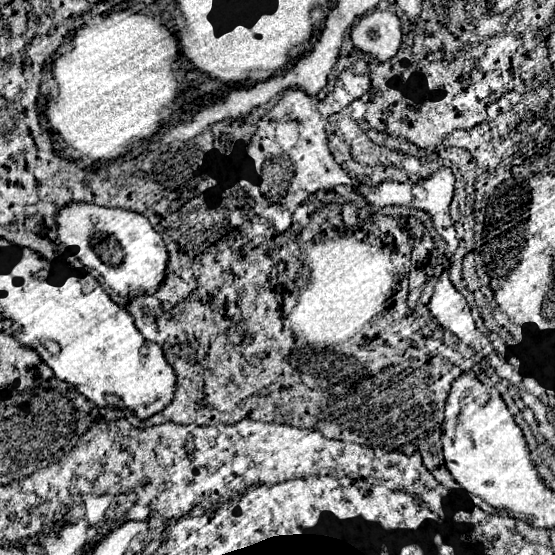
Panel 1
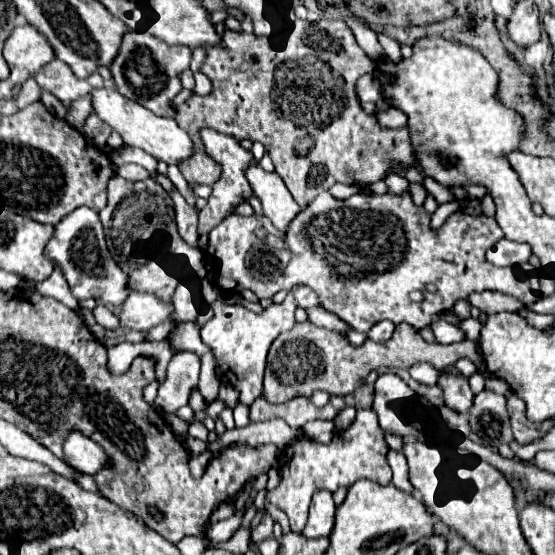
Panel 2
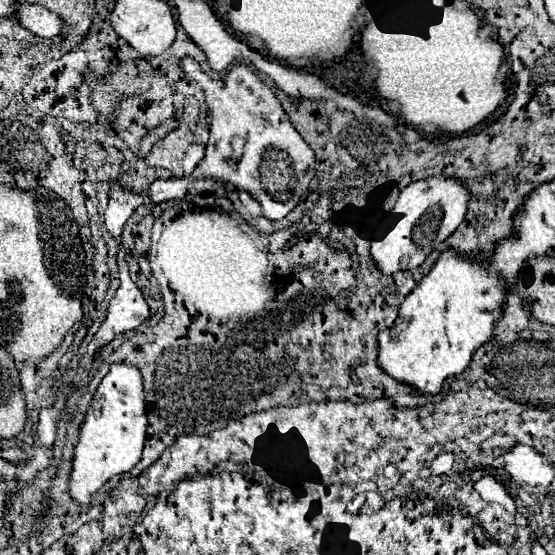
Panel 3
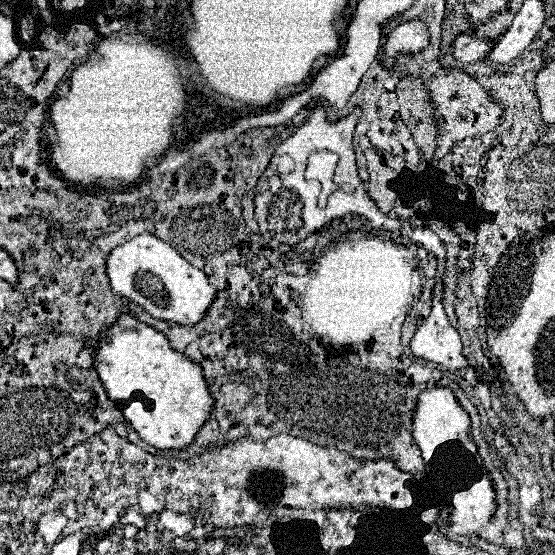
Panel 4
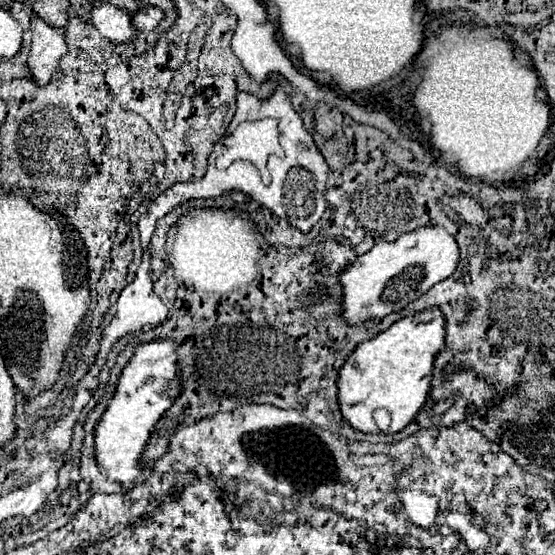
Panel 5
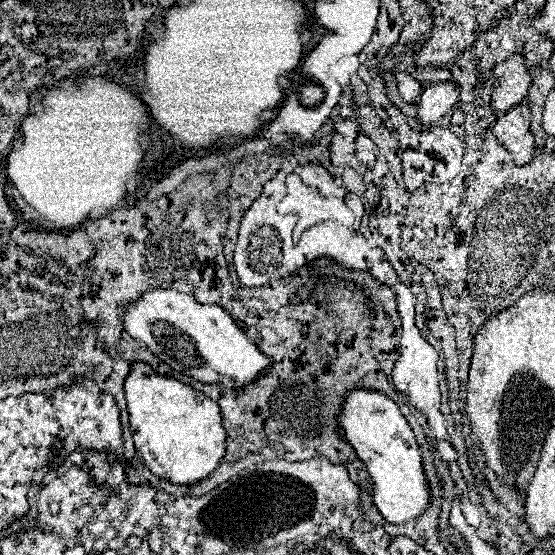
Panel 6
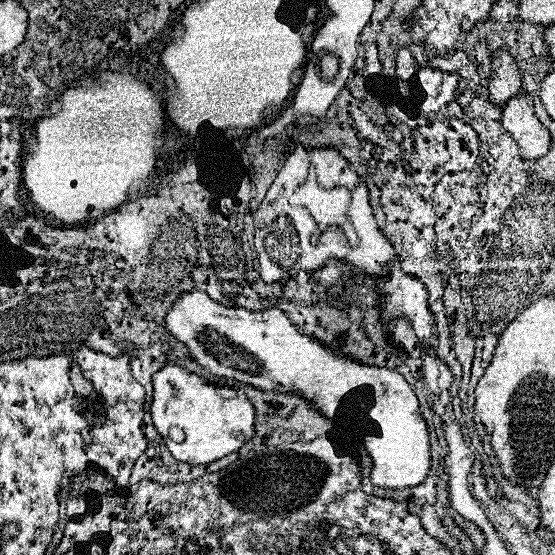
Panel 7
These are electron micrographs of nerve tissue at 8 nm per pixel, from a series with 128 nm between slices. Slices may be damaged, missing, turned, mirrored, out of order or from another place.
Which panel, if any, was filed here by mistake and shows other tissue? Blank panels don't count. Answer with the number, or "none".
2

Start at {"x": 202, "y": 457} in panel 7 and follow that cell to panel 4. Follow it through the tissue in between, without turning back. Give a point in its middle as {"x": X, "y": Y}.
{"x": 163, "y": 393}

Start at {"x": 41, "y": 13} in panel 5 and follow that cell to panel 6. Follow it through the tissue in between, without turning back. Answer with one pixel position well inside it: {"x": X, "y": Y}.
{"x": 512, "y": 82}

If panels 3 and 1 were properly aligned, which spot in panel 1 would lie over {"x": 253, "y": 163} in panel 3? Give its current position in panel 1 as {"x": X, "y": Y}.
{"x": 294, "y": 180}

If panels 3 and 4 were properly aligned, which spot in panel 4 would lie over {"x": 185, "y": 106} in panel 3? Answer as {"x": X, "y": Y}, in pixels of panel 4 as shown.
{"x": 374, "y": 136}

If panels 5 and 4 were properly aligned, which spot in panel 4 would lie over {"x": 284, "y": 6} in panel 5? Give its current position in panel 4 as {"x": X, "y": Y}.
{"x": 311, "y": 39}

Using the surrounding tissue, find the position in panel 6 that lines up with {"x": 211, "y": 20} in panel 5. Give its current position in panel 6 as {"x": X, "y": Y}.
{"x": 365, "y": 74}

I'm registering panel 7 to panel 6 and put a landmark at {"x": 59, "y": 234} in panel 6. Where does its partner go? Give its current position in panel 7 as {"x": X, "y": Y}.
{"x": 80, "y": 219}

